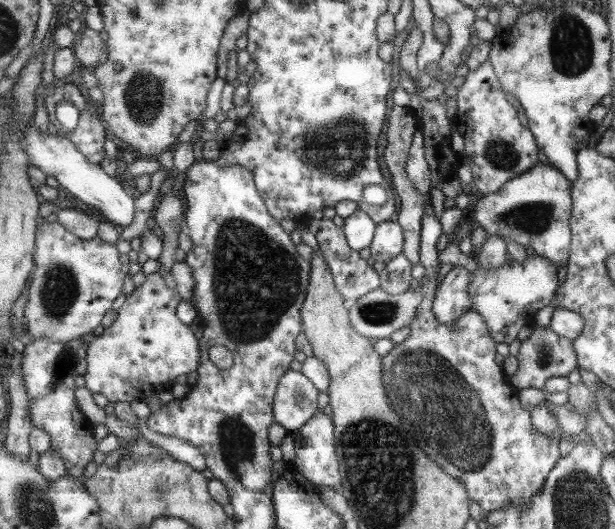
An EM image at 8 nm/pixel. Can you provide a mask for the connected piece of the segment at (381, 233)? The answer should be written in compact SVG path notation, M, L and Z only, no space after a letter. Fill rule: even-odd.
M390 220L379 223L371 242L370 250L373 260L378 262L390 262L395 256L398 256L404 244L404 234L398 221Z

